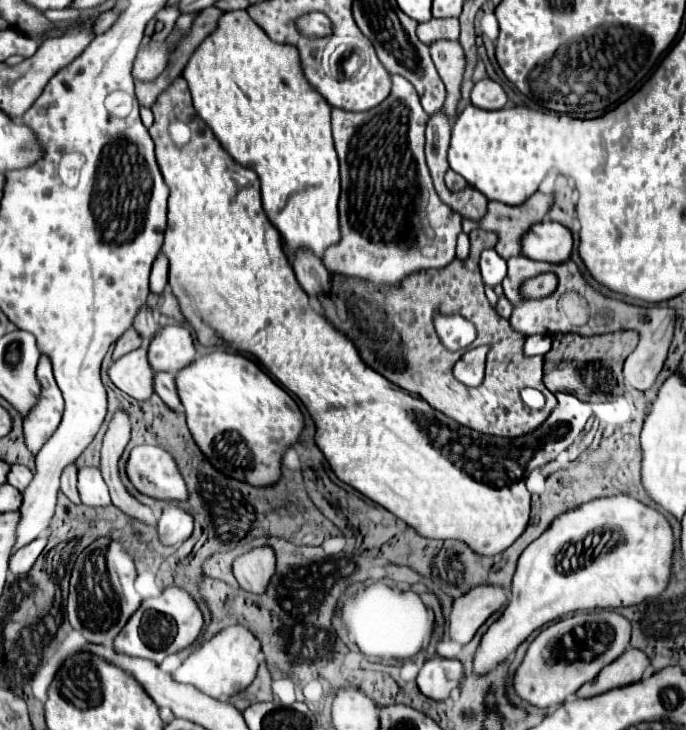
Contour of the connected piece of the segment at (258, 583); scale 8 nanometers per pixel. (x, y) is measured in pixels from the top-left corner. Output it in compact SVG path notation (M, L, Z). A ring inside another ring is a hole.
M268 546L256 548L236 558L234 562L234 576L240 588L252 594L264 594L274 572L276 572L276 558L274 550Z

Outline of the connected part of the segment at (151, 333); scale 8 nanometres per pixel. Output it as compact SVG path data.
M142 306L140 314L136 316L134 328L136 328L136 332L142 336L144 346L148 346L150 340L152 340L152 338L156 336L156 332L160 330L160 326L156 324L156 320L154 320L154 316L152 316L152 310L148 310L146 306Z

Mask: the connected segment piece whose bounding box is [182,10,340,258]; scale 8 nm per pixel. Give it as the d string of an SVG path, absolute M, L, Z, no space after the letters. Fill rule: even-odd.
M246 10L224 12L214 32L194 50L182 76L188 80L198 116L214 130L220 144L238 164L256 170L260 176L264 212L286 240L290 256L300 246L308 246L322 258L324 250L340 240L340 165L332 142L332 106L306 80L298 48L272 42Z

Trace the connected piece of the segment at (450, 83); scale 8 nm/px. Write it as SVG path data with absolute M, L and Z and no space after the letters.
M444 40L436 42L430 46L432 60L436 64L436 70L446 86L446 102L444 102L444 114L454 120L456 118L456 108L462 98L460 86L462 86L462 76L466 70L466 56L456 40Z

